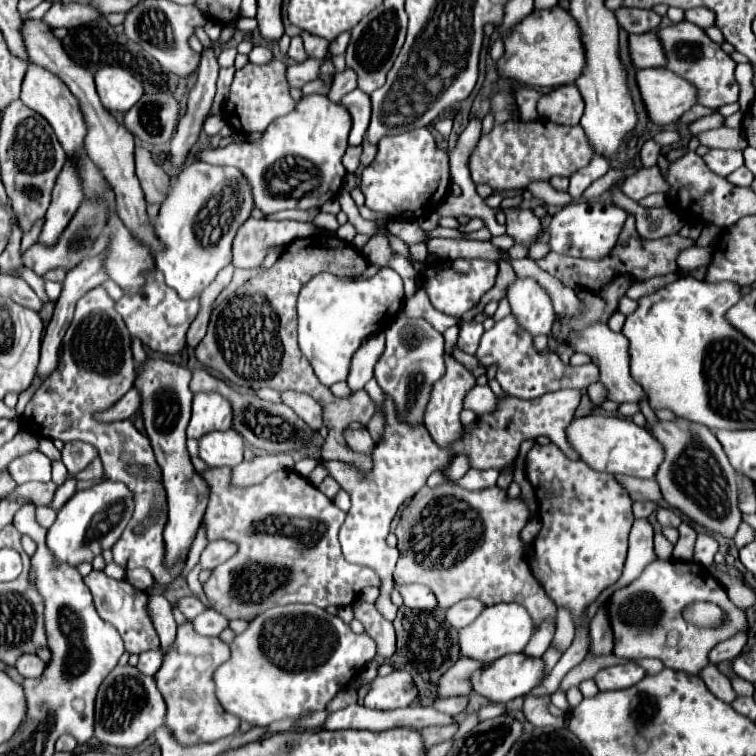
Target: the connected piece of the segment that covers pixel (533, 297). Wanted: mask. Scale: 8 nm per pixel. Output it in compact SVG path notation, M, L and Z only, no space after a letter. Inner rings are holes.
M518 278L508 288L508 302L512 316L516 322L520 322L520 326L524 326L524 330L528 330L532 336L550 334L554 308L550 296L532 278Z

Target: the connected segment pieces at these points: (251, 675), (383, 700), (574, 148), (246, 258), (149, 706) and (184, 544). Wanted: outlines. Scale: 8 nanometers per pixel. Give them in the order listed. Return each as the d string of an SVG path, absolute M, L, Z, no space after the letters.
M286 604L266 610L254 618L246 632L238 634L230 644L232 656L216 672L216 698L222 708L250 726L268 726L282 718L296 718L308 710L324 710L324 706L342 690L366 662L376 656L376 644L366 634L354 634L346 622L312 604Z
M394 670L388 676L378 676L370 682L364 704L374 710L396 710L412 704L418 690L406 670Z
M542 118L534 122L518 120L504 122L504 126L494 126L488 134L482 134L468 160L468 170L474 184L488 184L496 192L526 190L526 186L536 180L548 182L552 176L570 178L594 156L596 154L592 154L592 146L588 146L582 126L560 126L544 122Z
M248 218L234 238L234 260L236 268L258 268L266 258L268 250L276 244L290 244L296 238L306 238L320 232L314 224L294 220L256 220Z
M116 666L100 684L96 696L96 732L94 736L112 746L134 748L140 746L148 736L154 734L164 724L166 704L154 684L154 678L148 678L132 666Z
M148 360L138 370L138 378L134 386L142 394L144 426L152 442L156 460L160 464L164 488L168 494L168 524L164 528L166 566L172 566L188 556L192 540L208 506L208 486L204 486L204 478L200 478L200 474L194 470L186 448L186 426L190 422L192 398L194 398L194 394L188 388L190 378L192 372L188 368L182 368L166 360Z

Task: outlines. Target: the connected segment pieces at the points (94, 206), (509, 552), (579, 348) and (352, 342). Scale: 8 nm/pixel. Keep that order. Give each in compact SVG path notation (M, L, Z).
M82 202L80 210L76 210L76 214L72 216L70 226L64 228L64 232L60 234L56 246L44 246L44 244L36 242L22 254L24 266L34 270L38 276L44 276L48 270L54 270L54 268L72 270L90 254L96 238L104 232L104 222L108 222L108 210L104 210L104 206L100 206L100 202Z
M442 484L438 488L428 488L428 486L420 488L416 496L410 500L410 504L402 510L400 522L396 526L400 558L394 570L394 584L400 586L400 584L418 582L430 586L438 598L438 606L444 610L456 604L458 600L470 596L484 602L484 606L492 606L500 602L522 604L528 610L536 630L546 620L556 622L556 606L550 602L546 592L532 576L526 556L522 552L520 530L526 526L528 514L530 510L520 498L508 500L506 492L500 490L498 486L480 492L462 490L452 484Z
M594 324L588 326L580 332L580 336L572 338L570 346L576 352L586 352L594 358L594 364L600 368L600 382L608 388L608 398L616 400L616 402L644 402L646 400L646 392L644 388L632 380L630 370L628 370L628 340L624 334L616 334L612 332L606 324Z
M390 266L380 268L372 278L342 282L334 274L318 274L298 296L298 342L300 350L324 386L346 380L350 358L362 340L382 332L398 314L404 300L402 278Z

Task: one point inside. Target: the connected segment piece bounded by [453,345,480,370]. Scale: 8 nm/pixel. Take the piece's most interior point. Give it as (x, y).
(470, 362)

